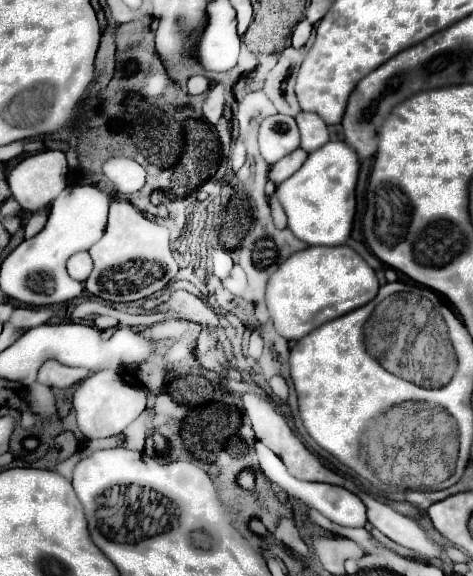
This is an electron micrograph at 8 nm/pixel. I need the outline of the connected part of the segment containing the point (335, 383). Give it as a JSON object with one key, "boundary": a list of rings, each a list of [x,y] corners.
{"boundary":[[[394,282],[394,284],[384,286],[370,304],[366,304],[362,308],[356,308],[356,310],[336,318],[336,320],[330,320],[330,322],[322,324],[318,330],[314,330],[306,338],[302,338],[294,346],[294,350],[290,352],[290,374],[292,374],[296,394],[298,394],[300,418],[304,422],[308,434],[326,452],[336,456],[342,464],[346,464],[348,468],[354,466],[354,472],[358,472],[360,476],[364,476],[364,470],[368,470],[366,464],[360,460],[360,438],[362,438],[362,432],[364,432],[366,424],[370,420],[374,420],[378,414],[384,414],[386,410],[390,410],[390,406],[402,404],[402,402],[406,402],[406,398],[414,398],[414,384],[386,372],[378,364],[378,360],[374,360],[364,348],[364,324],[366,324],[366,320],[370,318],[376,304],[380,304],[386,296],[396,294],[400,290],[400,286],[404,286],[404,284]]]}

